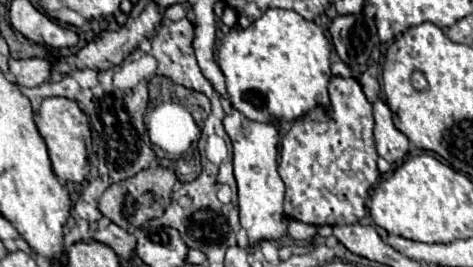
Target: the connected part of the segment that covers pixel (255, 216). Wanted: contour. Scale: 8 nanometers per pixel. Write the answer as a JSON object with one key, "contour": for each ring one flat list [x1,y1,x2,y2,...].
{"contour":[[232,108,224,118,226,134,234,146,234,176,238,182,238,206,240,206,240,224,248,232,250,244,260,240,278,240,286,234,286,216,282,212,284,202,284,182,278,174,278,140,280,124,278,122,254,122,248,120,242,112]]}

